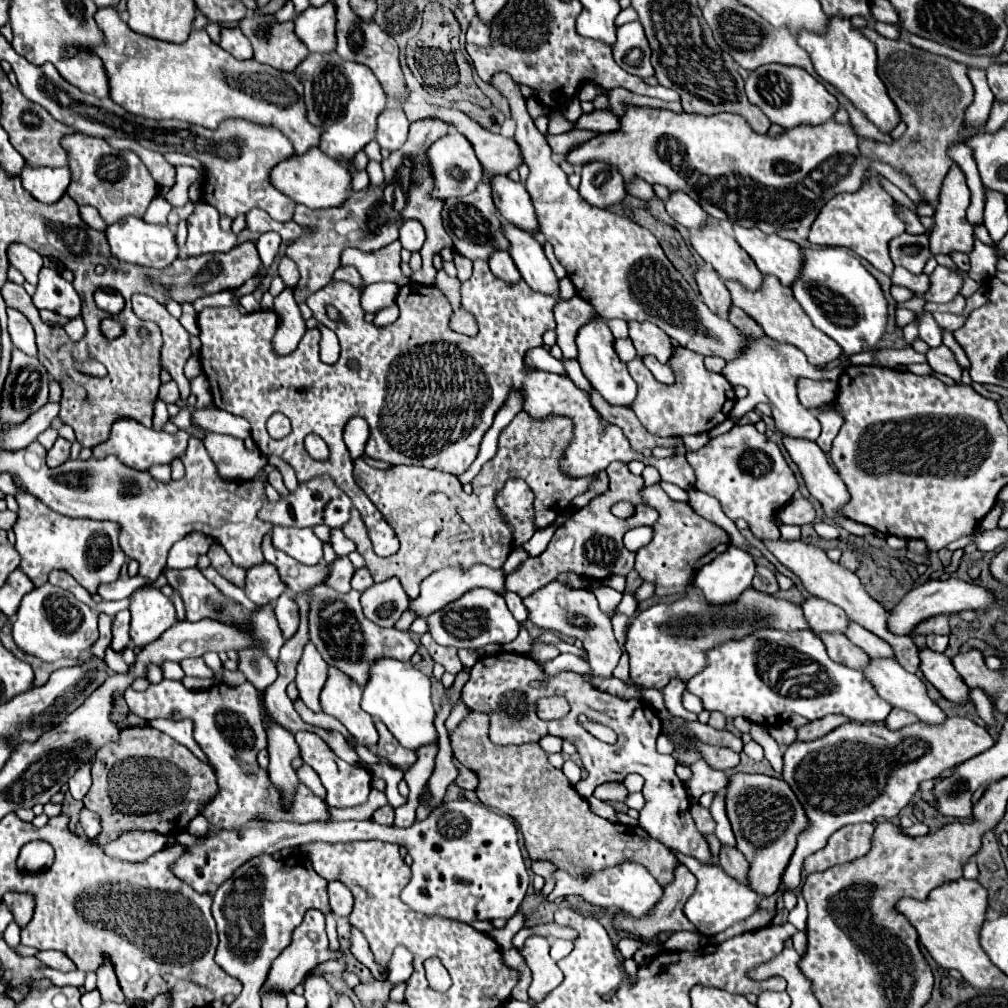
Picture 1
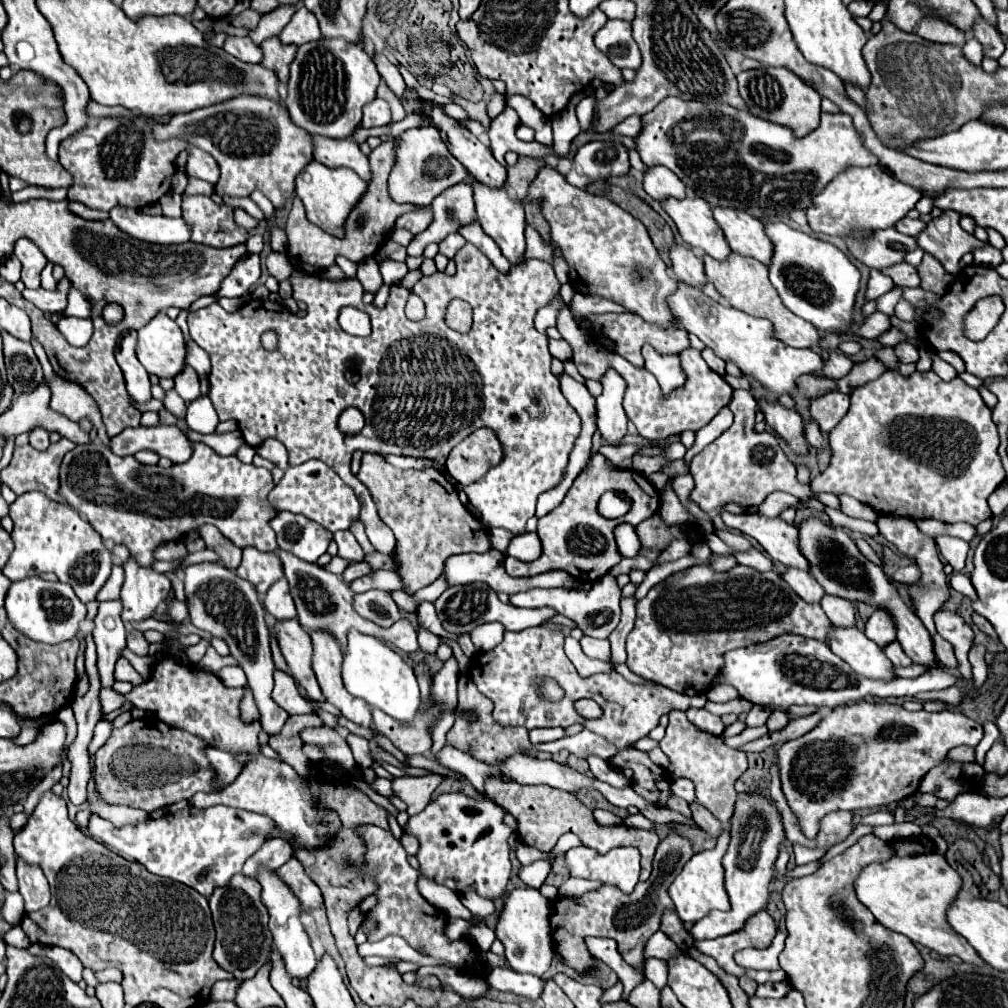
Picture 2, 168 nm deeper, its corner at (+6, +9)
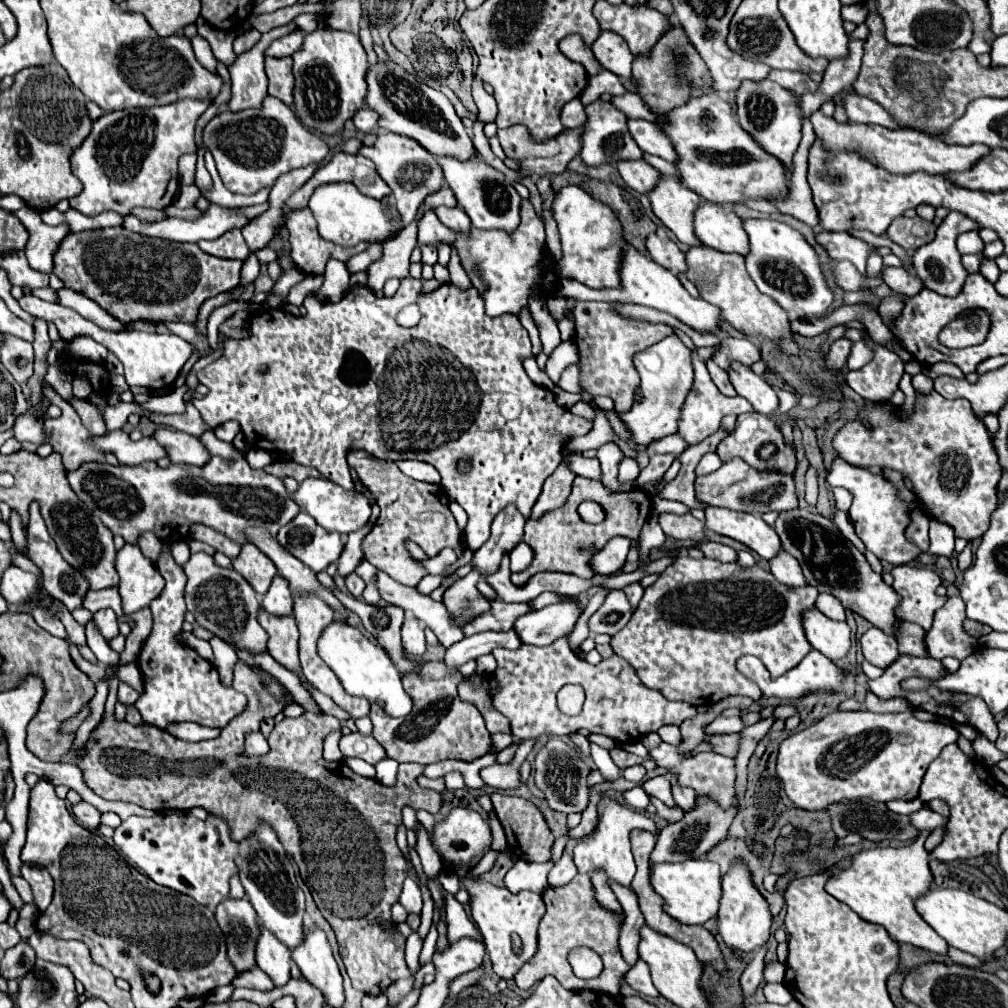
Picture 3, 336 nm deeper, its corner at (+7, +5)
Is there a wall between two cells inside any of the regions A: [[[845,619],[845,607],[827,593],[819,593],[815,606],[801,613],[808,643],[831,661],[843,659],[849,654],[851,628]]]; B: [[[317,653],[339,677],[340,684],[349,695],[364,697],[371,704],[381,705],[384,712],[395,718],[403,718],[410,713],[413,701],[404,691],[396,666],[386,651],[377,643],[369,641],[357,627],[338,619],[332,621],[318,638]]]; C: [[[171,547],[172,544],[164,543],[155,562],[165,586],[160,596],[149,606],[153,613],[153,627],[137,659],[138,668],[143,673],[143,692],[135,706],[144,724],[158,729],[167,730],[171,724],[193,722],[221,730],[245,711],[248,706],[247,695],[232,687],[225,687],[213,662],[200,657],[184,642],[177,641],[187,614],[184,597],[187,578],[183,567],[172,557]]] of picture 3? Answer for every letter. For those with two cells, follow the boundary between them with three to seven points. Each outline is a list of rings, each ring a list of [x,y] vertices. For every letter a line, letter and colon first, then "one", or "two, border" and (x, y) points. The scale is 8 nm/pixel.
A: two, border (815, 605), (830, 618), (844, 622)
B: one
C: one

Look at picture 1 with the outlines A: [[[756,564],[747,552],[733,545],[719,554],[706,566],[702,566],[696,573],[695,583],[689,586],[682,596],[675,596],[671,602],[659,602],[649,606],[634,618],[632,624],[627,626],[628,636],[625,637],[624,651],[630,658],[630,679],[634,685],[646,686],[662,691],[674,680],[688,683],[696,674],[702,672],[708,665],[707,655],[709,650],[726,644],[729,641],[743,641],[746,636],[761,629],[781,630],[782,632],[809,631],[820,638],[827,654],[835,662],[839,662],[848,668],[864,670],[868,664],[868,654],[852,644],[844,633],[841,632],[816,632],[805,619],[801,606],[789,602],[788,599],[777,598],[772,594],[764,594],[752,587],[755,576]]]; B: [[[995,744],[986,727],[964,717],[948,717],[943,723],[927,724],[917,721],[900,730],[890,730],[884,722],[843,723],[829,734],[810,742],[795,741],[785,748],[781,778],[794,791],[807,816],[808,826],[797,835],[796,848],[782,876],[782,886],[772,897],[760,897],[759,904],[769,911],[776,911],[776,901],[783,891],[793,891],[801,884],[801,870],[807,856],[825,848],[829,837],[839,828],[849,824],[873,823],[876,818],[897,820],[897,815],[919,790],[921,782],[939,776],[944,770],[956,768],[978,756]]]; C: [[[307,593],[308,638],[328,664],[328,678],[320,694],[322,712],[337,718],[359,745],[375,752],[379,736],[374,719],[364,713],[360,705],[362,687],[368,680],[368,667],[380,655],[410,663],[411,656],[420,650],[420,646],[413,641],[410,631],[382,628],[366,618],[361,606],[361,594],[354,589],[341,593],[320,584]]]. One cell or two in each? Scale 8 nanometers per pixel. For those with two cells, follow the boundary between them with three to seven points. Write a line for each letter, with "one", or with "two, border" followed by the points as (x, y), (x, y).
A: two, border (691, 586), (696, 587), (710, 602), (715, 603), (733, 600), (748, 586), (751, 587)
B: one
C: two, border (328, 665), (330, 664), (341, 669), (361, 687)

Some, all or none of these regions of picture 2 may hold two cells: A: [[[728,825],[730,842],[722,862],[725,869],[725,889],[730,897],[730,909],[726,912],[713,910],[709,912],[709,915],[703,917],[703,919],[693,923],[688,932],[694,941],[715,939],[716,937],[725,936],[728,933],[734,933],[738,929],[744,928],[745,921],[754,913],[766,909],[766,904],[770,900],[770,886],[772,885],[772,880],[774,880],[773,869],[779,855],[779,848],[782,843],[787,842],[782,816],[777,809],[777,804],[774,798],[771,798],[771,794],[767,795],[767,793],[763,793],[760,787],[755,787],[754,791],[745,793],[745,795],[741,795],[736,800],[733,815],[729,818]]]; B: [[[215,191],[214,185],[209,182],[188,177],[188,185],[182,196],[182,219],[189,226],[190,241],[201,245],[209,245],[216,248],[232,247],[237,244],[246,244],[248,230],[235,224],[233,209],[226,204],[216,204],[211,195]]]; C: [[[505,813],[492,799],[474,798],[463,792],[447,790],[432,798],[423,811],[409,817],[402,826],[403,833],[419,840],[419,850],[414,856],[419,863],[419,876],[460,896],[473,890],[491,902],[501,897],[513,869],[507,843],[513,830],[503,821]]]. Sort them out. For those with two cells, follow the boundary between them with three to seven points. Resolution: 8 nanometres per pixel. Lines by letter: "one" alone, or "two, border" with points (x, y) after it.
A: one
B: two, border (183, 195), (204, 194), (210, 197)
C: one

